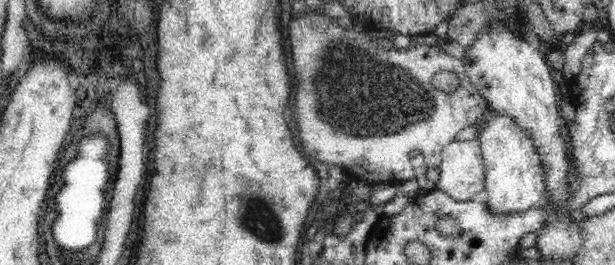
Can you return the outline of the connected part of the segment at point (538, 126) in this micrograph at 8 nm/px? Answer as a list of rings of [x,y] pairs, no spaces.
[[[490,22],[489,26],[480,28],[461,60],[470,81],[488,101],[488,110],[510,116],[533,135],[546,164],[545,190],[561,202],[565,198],[563,183],[567,182],[570,171],[570,150],[566,148],[567,139],[561,130],[560,93],[550,63],[542,57],[538,47],[526,41],[520,32],[502,26],[502,22]]]

